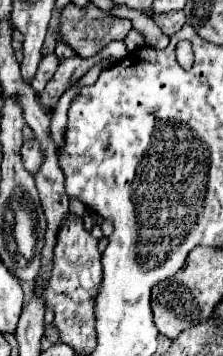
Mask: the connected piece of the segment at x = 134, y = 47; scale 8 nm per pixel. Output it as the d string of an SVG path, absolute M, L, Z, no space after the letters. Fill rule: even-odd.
M132 29L130 34L124 40L125 44L128 45L128 51L137 51L140 47L145 47L144 37L142 34Z

